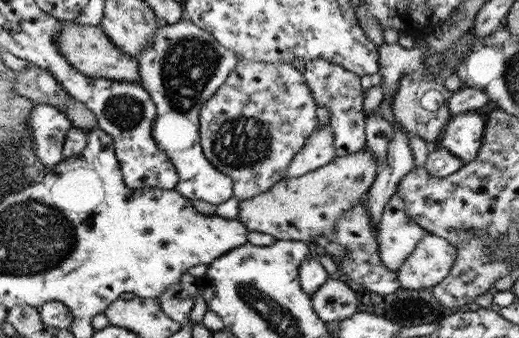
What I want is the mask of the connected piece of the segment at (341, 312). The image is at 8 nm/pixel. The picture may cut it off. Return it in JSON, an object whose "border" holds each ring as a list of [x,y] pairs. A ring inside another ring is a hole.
{"border":[[[327,279],[310,296],[312,311],[321,322],[338,321],[356,313],[354,291],[345,282]]]}

